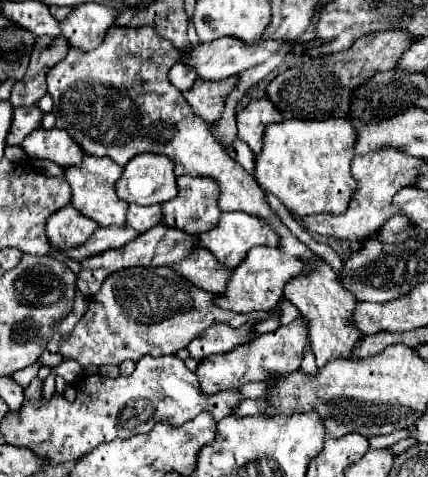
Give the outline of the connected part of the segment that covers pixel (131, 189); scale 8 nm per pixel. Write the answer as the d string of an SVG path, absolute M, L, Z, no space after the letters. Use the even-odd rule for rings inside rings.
M140 154L132 158L120 178L118 194L122 200L140 206L172 200L178 194L174 162L162 154Z

